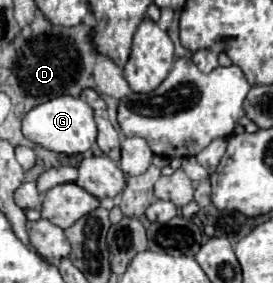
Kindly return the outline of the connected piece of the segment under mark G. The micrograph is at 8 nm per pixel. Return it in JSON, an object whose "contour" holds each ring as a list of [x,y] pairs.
{"contour":[[[57,96],[47,100],[23,116],[23,134],[31,142],[63,154],[83,154],[87,152],[97,138],[97,126],[93,120],[93,110],[83,98],[75,96]]]}

